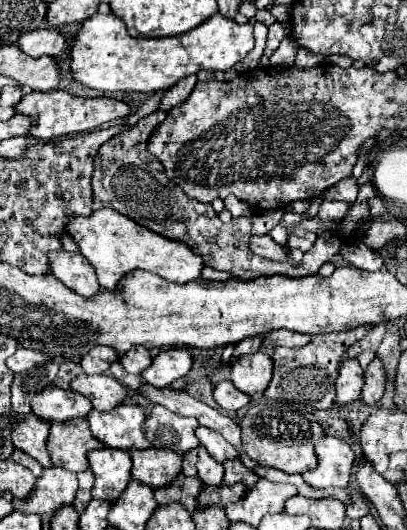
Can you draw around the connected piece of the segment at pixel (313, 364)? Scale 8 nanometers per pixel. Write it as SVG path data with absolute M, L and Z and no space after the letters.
M353 328L349 332L333 332L329 336L315 336L307 346L301 348L275 348L273 358L273 380L265 390L267 398L261 400L293 400L299 406L309 408L327 408L323 402L333 402L335 398L335 380L339 374L339 364L349 346L359 342L371 328Z

